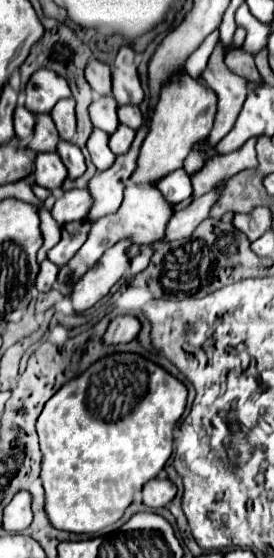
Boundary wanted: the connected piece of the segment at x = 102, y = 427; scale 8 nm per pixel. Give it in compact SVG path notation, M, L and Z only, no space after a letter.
M128 351L106 355L100 361L96 361L94 365L90 365L80 377L74 377L72 381L64 383L62 389L46 403L42 415L38 417L38 423L36 423L38 437L40 437L40 449L42 449L42 455L44 455L42 457L42 481L44 481L44 491L46 491L46 513L48 513L50 523L56 529L70 531L70 533L96 533L96 531L116 523L124 515L126 507L132 503L134 493L140 491L146 481L154 479L162 471L168 457L172 455L172 435L174 435L174 427L176 427L178 419L184 413L186 397L188 397L188 389L182 381L172 377L166 369L152 363L150 359L146 359L138 353L128 353Z

